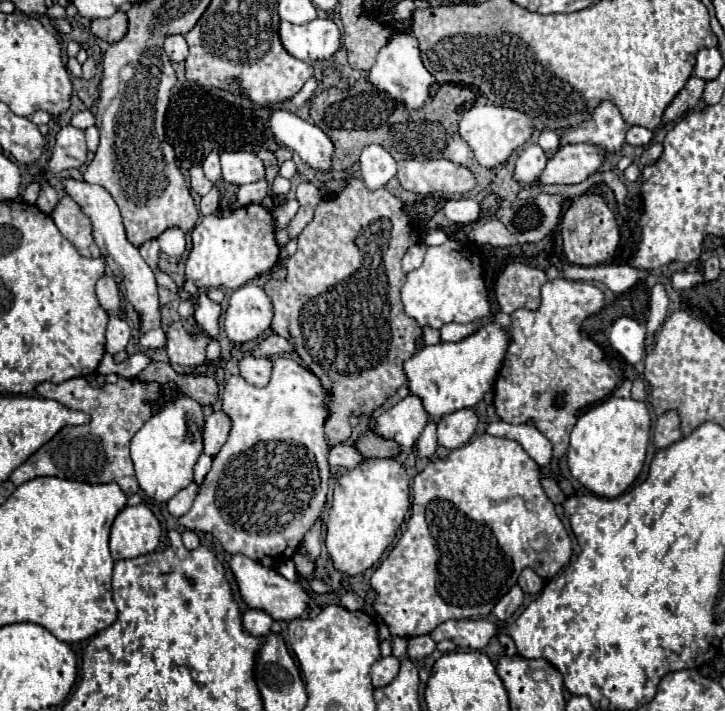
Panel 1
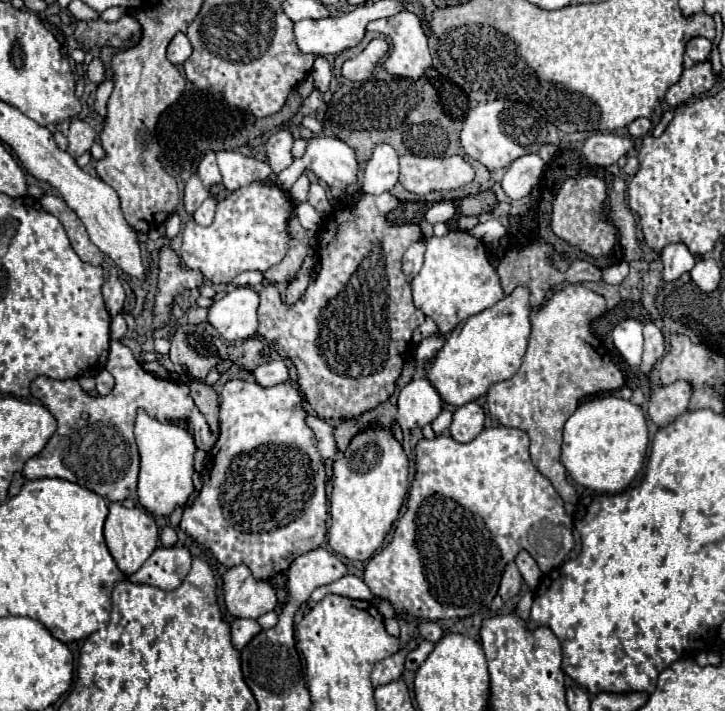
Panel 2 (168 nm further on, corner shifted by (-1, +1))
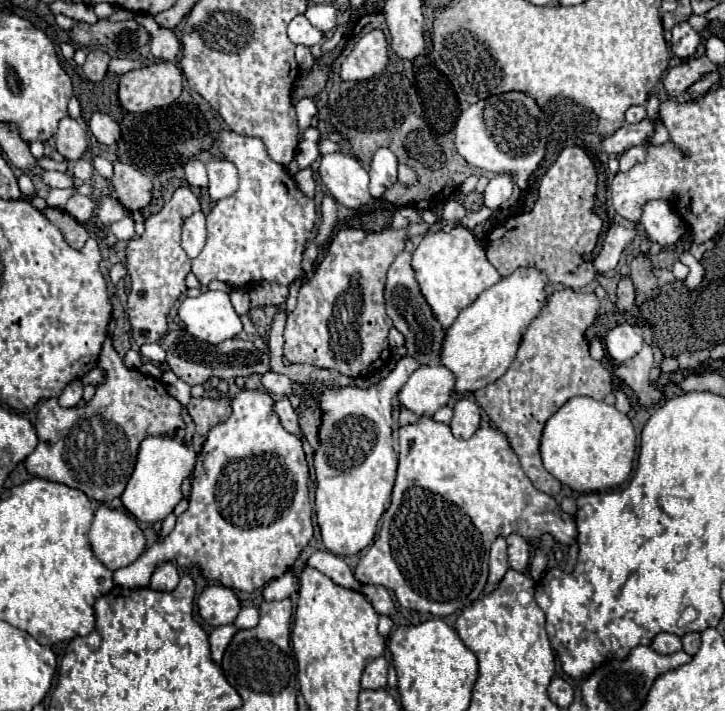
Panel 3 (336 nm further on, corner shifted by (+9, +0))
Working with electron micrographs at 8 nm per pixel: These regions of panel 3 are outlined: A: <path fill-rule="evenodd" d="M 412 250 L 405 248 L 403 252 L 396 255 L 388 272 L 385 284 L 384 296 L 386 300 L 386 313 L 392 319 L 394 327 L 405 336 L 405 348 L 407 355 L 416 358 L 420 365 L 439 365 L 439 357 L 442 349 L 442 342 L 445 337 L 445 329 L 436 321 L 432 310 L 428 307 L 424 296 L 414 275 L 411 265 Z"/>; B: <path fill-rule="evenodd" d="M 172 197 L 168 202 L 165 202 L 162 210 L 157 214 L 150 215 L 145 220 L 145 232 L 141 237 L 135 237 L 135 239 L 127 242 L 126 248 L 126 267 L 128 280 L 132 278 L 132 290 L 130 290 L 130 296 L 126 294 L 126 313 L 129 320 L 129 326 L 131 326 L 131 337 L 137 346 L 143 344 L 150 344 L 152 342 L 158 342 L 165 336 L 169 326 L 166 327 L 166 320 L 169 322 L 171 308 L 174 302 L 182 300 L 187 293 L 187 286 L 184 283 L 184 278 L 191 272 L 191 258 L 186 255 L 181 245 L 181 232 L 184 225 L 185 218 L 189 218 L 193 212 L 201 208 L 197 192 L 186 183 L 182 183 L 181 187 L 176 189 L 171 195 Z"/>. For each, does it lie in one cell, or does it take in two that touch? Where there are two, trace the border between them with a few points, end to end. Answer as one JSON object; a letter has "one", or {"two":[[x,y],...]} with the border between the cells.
{"A":"one","B":"one"}

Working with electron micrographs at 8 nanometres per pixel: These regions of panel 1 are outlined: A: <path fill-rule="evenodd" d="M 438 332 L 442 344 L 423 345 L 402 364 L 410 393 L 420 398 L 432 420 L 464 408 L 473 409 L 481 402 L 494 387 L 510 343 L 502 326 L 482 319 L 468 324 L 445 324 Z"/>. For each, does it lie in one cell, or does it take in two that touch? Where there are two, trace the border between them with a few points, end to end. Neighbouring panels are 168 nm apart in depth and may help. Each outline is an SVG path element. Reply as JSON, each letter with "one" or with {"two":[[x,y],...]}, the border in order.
{"A":{"two":[[485,320],[476,331],[463,339],[442,341]]}}

